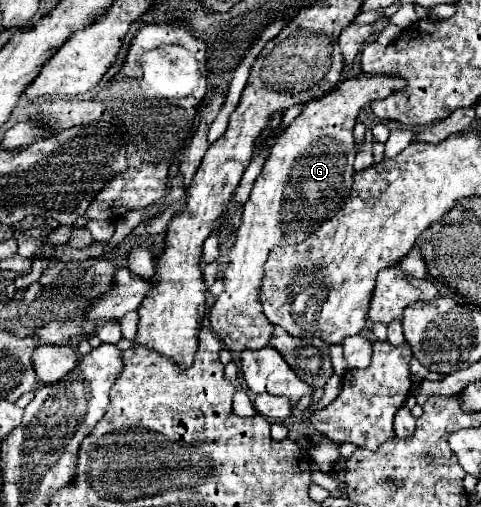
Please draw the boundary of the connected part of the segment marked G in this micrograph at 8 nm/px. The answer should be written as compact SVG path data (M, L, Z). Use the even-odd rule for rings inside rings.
M362 72L354 78L346 78L340 90L306 102L300 116L276 138L264 170L254 182L250 200L244 206L242 224L236 232L238 238L230 250L230 264L224 270L226 290L210 308L210 326L218 332L228 350L260 350L270 342L274 326L262 314L258 298L268 252L274 246L304 242L308 234L314 234L328 218L336 216L336 210L340 210L344 198L348 198L352 190L352 164L356 156L352 130L360 108L402 88L404 80L396 74L378 76ZM266 168L272 168L268 178Z

